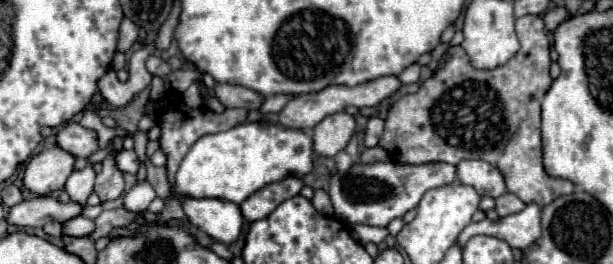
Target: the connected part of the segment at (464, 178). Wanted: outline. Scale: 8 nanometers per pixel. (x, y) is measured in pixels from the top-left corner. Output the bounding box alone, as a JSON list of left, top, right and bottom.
[456,160,506,198]

